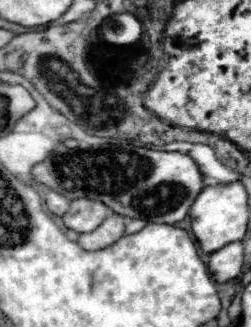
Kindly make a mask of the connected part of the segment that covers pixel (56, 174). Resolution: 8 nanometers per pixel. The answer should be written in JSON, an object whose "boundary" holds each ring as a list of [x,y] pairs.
{"boundary":[[[59,144],[49,158],[33,168],[33,178],[69,200],[91,196],[93,200],[107,204],[117,214],[163,224],[181,222],[199,192],[205,188],[203,174],[191,156],[133,144],[109,144],[97,152],[67,150]]]}

